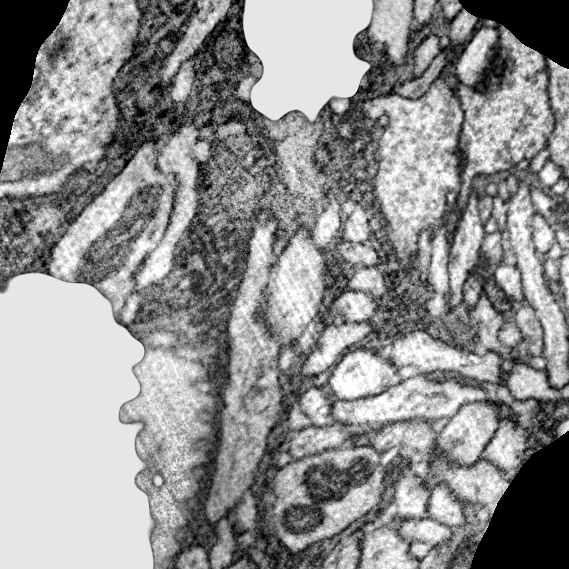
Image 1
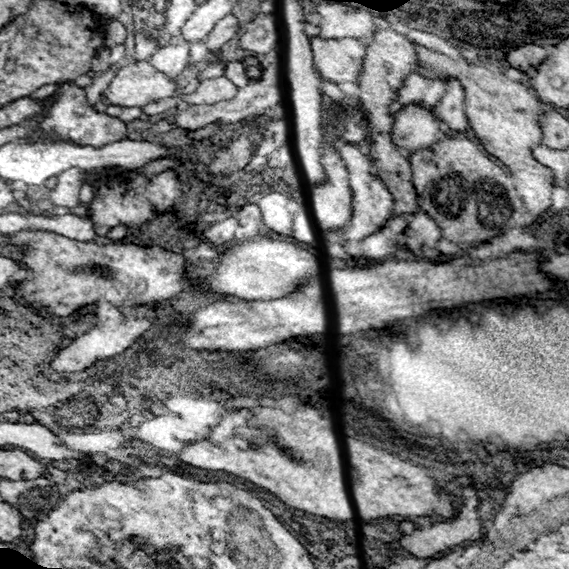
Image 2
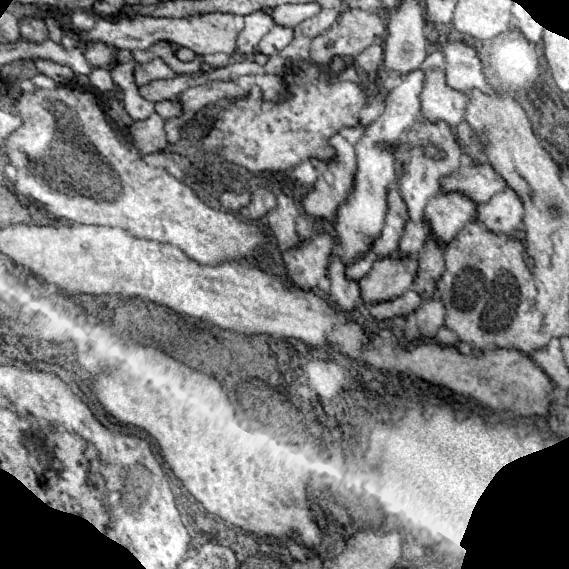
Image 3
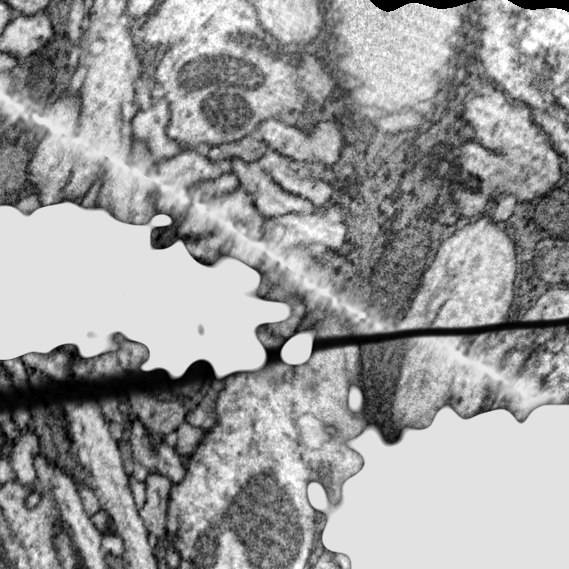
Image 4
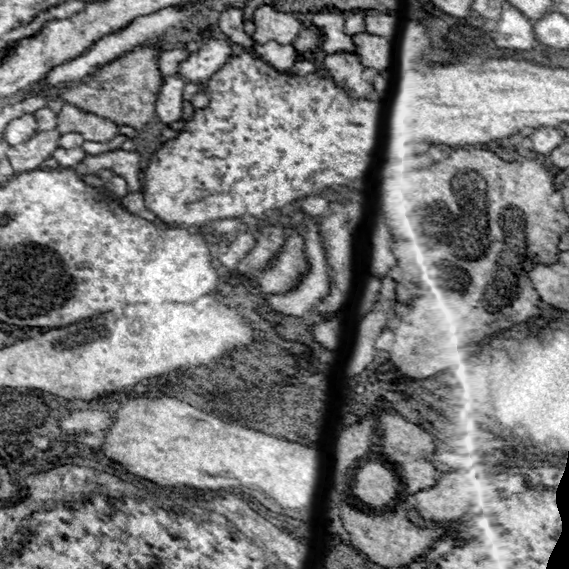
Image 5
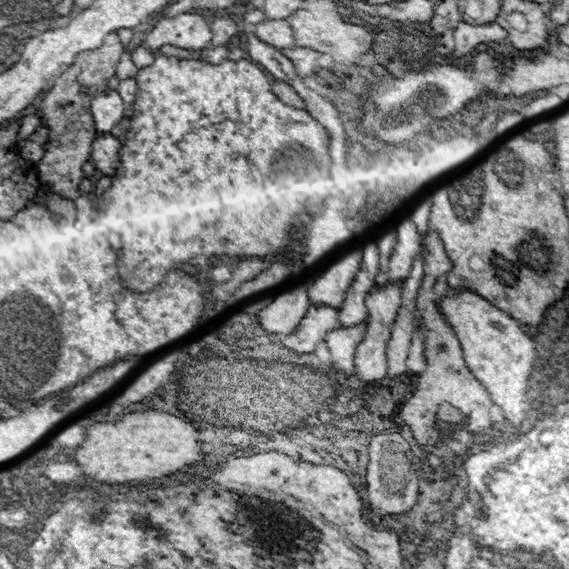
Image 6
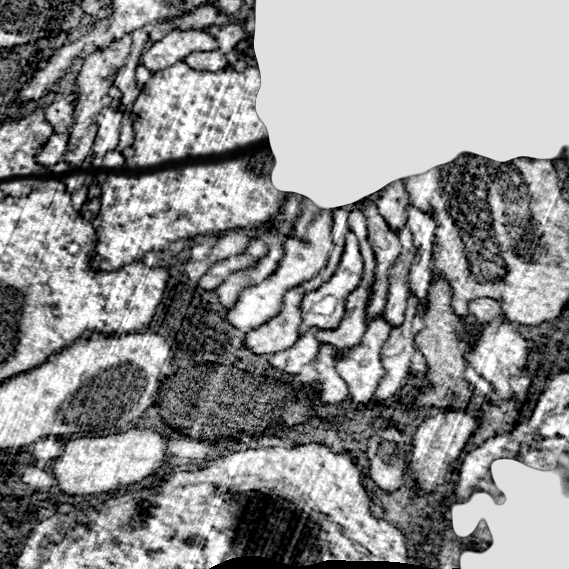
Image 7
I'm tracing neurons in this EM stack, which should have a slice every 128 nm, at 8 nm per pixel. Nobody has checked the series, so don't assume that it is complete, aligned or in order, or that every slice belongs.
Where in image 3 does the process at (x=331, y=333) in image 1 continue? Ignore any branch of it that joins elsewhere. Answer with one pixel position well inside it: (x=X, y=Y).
(x=345, y=292)

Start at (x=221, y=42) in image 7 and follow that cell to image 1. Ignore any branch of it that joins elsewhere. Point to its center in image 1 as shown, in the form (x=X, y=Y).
(x=508, y=334)

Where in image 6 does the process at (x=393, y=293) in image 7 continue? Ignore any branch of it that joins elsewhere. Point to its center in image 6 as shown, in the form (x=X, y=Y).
(x=409, y=243)

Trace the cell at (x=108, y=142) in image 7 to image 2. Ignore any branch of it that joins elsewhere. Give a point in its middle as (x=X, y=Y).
(x=197, y=26)

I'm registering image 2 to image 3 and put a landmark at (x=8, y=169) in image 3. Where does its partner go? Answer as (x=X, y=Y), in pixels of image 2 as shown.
(x=1, y=307)

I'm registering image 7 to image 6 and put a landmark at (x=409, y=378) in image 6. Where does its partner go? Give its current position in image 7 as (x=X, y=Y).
(x=404, y=377)

